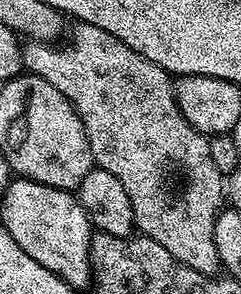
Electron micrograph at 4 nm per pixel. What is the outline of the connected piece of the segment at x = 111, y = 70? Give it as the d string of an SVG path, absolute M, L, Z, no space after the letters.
M87 23L76 25L68 46L50 46L47 42L27 42L23 48L23 65L28 71L53 84L75 104L87 133L91 136L91 150L99 150L103 158L131 158L143 174L151 174L159 198L167 198L167 226L163 226L163 242L175 250L178 262L191 258L197 273L215 276L221 270L221 251L217 241L219 211L225 206L225 175L213 164L209 156L209 141L181 112L175 99L172 79L168 71L151 62L145 56L133 52L133 48L117 40L109 32Z

